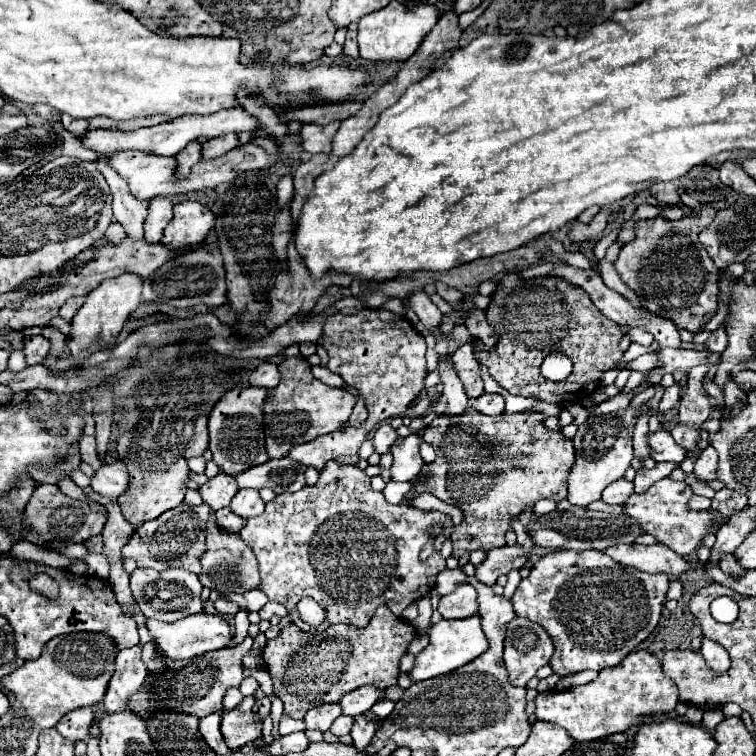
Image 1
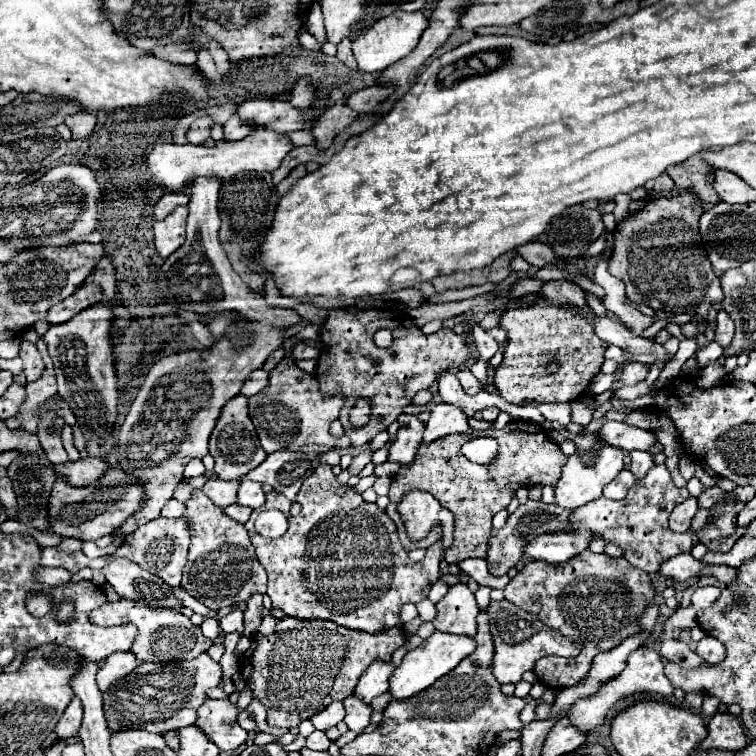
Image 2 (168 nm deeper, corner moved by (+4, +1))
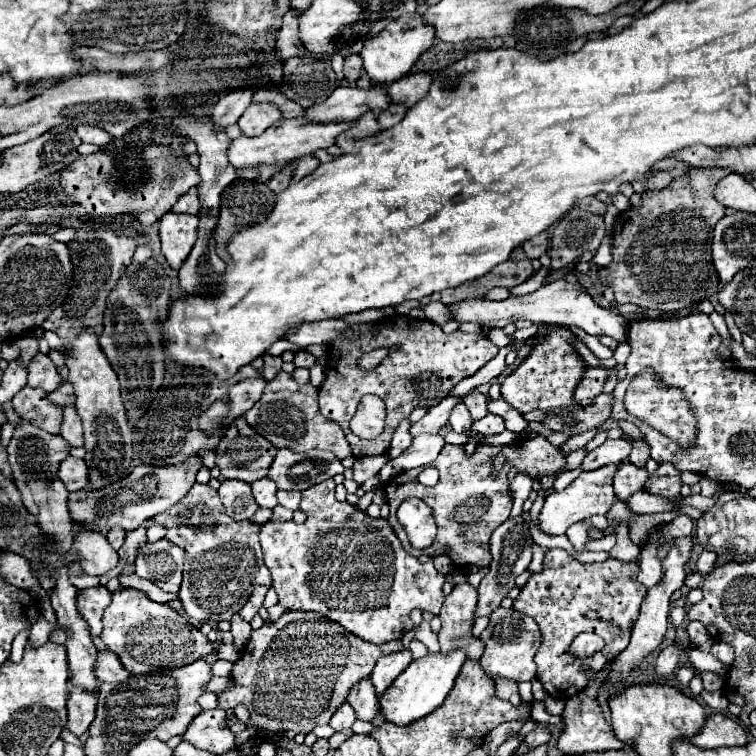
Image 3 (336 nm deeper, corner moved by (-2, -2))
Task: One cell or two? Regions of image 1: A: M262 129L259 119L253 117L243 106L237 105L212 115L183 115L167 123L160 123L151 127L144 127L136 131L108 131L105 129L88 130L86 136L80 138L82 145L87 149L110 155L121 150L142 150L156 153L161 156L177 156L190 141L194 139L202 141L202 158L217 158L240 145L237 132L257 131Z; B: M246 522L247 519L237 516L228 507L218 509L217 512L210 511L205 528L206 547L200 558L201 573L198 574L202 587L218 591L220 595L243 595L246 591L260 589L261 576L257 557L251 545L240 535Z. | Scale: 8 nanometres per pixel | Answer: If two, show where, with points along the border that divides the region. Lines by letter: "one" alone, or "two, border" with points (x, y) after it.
A: two, border (236, 132), (224, 132), (202, 142)
B: two, border (216, 512), (214, 516), (220, 526), (230, 532), (239, 533)

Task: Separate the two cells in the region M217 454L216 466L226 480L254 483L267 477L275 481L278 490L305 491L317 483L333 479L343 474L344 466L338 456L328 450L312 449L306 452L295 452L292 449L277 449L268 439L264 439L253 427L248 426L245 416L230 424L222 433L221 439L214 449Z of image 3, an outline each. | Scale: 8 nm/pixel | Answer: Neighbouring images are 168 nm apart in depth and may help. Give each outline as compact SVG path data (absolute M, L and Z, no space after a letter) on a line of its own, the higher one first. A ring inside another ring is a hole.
M245 416L235 420L230 424L229 429L222 433L221 439L214 449L217 454L216 466L221 469L221 474L226 480L244 481L244 483L254 483L259 479L267 477L269 467L277 456L278 449L264 439L253 427L248 426Z
M287 448L278 449L267 478L275 481L278 490L305 491L343 474L344 466L341 464L338 456L328 450L295 452Z

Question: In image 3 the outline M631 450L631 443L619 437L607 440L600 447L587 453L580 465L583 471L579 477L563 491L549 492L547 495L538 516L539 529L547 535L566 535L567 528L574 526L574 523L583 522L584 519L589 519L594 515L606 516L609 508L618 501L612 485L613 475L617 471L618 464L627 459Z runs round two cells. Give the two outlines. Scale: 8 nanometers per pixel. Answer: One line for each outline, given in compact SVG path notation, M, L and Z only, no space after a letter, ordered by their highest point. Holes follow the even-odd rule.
M622 437L607 440L603 445L600 445L600 447L587 453L580 465L580 468L583 471L593 471L600 467L622 463L622 461L627 459L631 450L631 443L628 443L628 441L626 441L626 439L622 439Z
M612 464L593 471L582 471L563 491L549 492L538 516L539 529L547 535L566 535L567 528L574 526L574 523L583 522L594 515L606 516L609 508L618 501L612 485L617 468L618 464Z

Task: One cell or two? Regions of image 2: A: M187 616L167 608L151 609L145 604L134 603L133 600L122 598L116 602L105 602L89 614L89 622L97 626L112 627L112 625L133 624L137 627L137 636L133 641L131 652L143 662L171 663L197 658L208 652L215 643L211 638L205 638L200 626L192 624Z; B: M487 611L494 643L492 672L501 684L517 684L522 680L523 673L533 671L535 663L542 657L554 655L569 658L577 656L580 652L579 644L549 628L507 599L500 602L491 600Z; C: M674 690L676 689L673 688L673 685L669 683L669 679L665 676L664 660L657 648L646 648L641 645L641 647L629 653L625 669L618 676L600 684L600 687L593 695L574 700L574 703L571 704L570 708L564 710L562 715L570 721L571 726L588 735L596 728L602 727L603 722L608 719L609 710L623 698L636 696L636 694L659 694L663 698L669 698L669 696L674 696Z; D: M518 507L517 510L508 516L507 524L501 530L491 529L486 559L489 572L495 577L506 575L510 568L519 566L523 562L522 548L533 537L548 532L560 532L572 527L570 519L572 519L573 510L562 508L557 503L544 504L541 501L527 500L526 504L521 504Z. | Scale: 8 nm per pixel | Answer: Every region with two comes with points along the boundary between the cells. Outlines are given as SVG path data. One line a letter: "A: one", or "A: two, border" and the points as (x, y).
A: one
B: one
C: one
D: one

